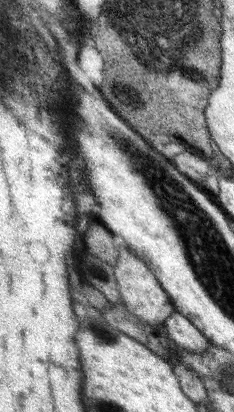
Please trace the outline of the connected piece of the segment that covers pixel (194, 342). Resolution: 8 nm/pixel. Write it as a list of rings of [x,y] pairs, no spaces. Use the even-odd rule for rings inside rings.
[[[177,311],[163,323],[168,330],[168,336],[186,351],[204,353],[210,345],[209,340],[198,330],[190,320],[181,316]]]

